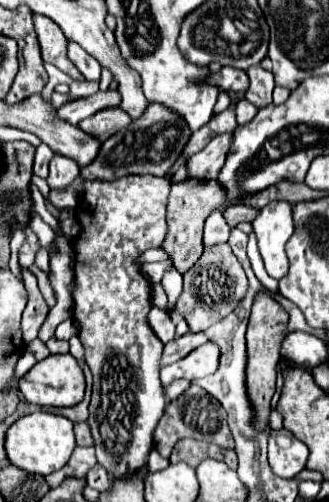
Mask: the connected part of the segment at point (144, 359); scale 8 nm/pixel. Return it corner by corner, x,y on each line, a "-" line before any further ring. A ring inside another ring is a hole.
152,174
124,176
118,180
84,180
82,202
76,208
76,220
82,226
74,238
74,320
80,326
78,338
86,350
86,364
94,374
94,390
90,402
88,424
94,436
98,464
108,470
108,476
122,478
146,464
152,450
152,432
166,406
160,384
160,354
162,342
148,324
150,282
140,272
140,254
148,248
158,248
166,240
166,204
170,194
170,178

